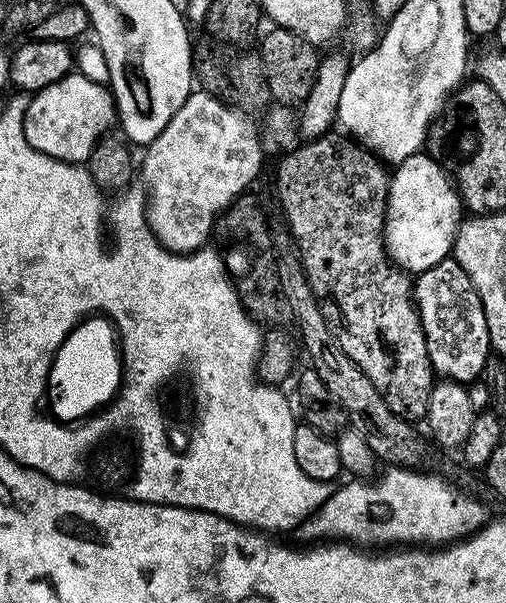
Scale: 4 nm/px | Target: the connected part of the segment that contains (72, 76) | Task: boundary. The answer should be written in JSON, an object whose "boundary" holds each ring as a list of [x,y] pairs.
{"boundary":[[[72,71],[65,79],[45,87],[40,93],[31,97],[29,107],[23,116],[23,134],[29,147],[53,159],[68,163],[86,163],[95,145],[98,144],[99,138],[107,131],[105,129],[110,125],[114,126],[116,121],[115,101],[110,88],[85,79],[78,71]]]}

